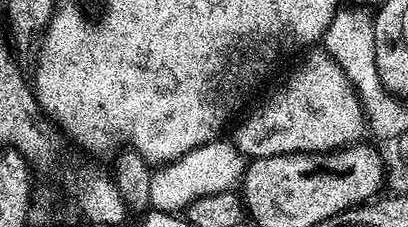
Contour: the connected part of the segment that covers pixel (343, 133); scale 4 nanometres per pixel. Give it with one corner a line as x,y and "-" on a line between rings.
308,49
303,52
303,55
304,60
237,125
236,132
230,136
232,146
249,160
278,157
279,155
323,155
325,151
339,151
341,147
350,147
359,144
363,140
360,138
363,137
364,131
367,132
369,130
368,117
364,114
364,107
360,103
358,93
353,89
352,83
346,77
346,73
342,73
340,66
330,58
327,51
323,49

